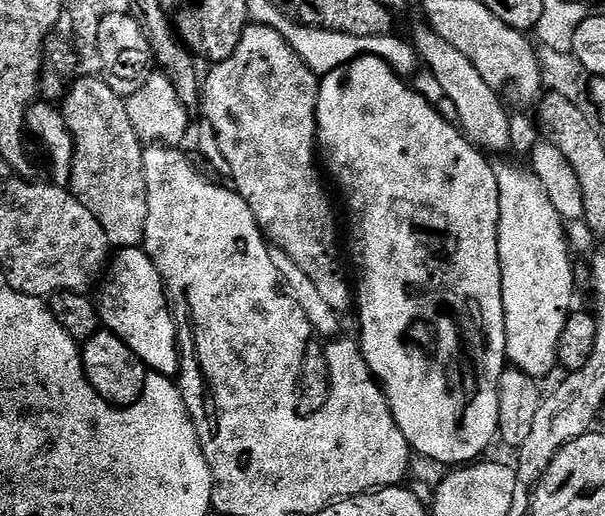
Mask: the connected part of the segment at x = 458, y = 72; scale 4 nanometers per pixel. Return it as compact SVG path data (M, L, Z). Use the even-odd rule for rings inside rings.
M425 23L414 27L413 45L418 55L433 68L433 77L438 87L445 92L446 99L453 104L458 117L456 120L465 136L485 151L507 148L513 141L513 129L509 126L509 113L501 102L502 94L488 85L471 60Z

